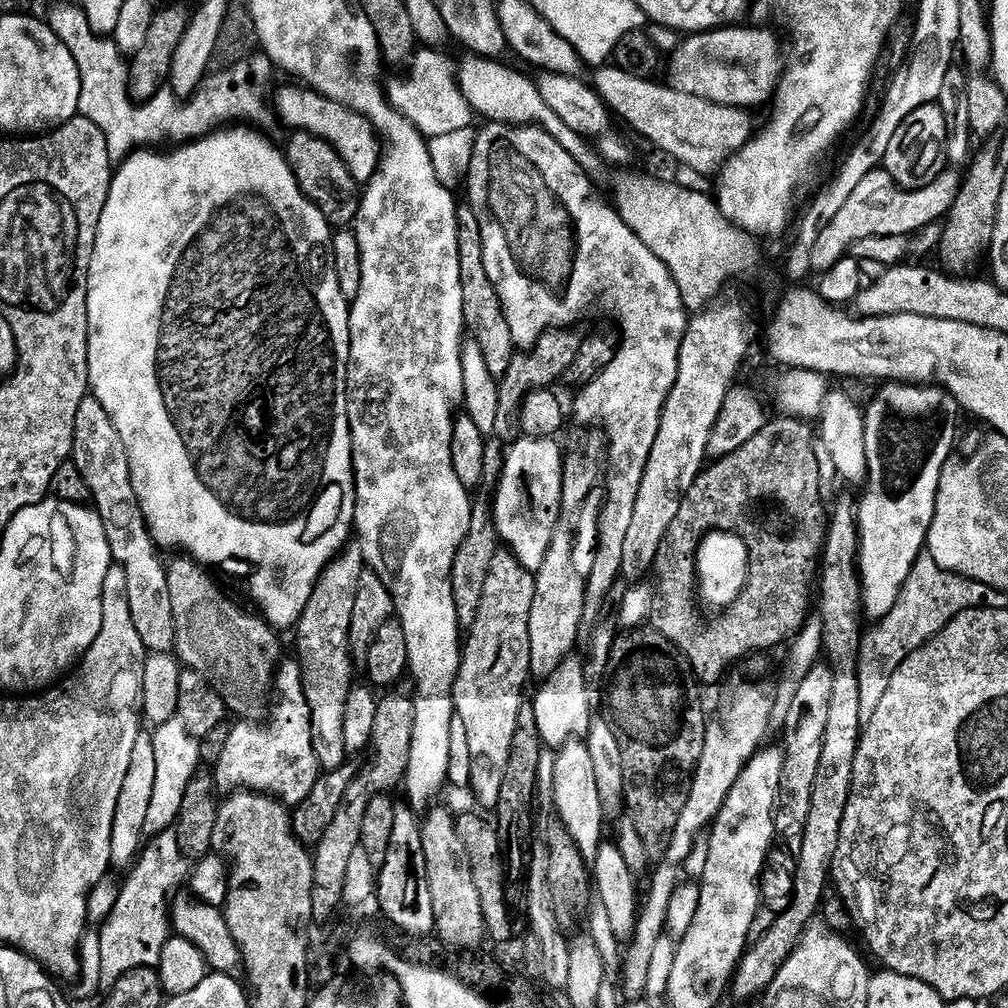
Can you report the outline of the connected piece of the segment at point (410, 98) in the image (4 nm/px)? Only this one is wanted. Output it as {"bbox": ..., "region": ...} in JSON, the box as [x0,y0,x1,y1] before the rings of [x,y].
{"bbox":[384,50,474,139],"region":[[[432,50],[424,52],[415,55],[414,68],[406,78],[394,78],[388,86],[385,85],[384,92],[389,105],[427,139],[471,127],[474,113],[459,91],[453,69],[450,70],[447,60],[438,56],[439,53]]]}

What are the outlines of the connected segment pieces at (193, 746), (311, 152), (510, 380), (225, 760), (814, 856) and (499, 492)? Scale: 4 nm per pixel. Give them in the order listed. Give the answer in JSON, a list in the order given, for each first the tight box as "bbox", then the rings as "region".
[{"bbox":[143,716,201,836],"region":[[[174,716],[168,722],[158,726],[151,735],[154,742],[154,762],[156,768],[154,792],[150,807],[146,812],[143,827],[145,835],[153,836],[173,827],[178,810],[182,806],[182,797],[193,774],[199,769],[201,741],[186,730],[180,716]]]},{"bbox":[286,130,360,227],"region":[[[298,130],[294,134],[288,148],[286,147],[286,155],[304,195],[318,205],[331,227],[349,227],[355,221],[360,207],[359,181],[349,174],[341,156],[333,149],[331,141],[307,130]]]},{"bbox":[493,326,582,442],"region":[[[568,326],[552,328],[544,332],[531,348],[513,355],[506,374],[499,381],[498,416],[493,428],[495,438],[508,440],[507,442],[515,441],[521,435],[519,413],[523,400],[531,392],[551,389],[555,380],[565,379],[568,367],[574,363],[578,346],[582,342],[582,336],[572,331],[576,330]]]},{"bbox":[214,658,322,806],"region":[[[296,658],[281,659],[274,675],[274,696],[277,700],[267,709],[268,717],[261,724],[256,722],[236,722],[232,733],[224,740],[224,749],[220,757],[214,760],[214,766],[220,770],[220,780],[216,783],[217,793],[231,794],[237,790],[251,790],[267,794],[285,806],[297,806],[314,790],[316,781],[322,775],[318,758],[314,754],[314,741],[311,732],[311,710],[303,690],[303,674],[300,661]]]},{"bbox":[730,674,862,1000],"region":[[[857,674],[834,676],[832,695],[828,706],[828,724],[824,740],[822,741],[818,770],[812,774],[811,780],[813,782],[810,792],[810,802],[806,810],[806,818],[802,828],[800,848],[798,852],[796,851],[795,855],[796,868],[792,877],[791,895],[784,908],[787,909],[771,924],[760,940],[756,944],[754,942],[746,950],[738,964],[730,984],[730,994],[731,996],[733,994],[738,1000],[748,1000],[756,994],[758,996],[767,991],[767,988],[777,976],[778,970],[788,960],[793,949],[796,948],[798,941],[803,936],[804,929],[809,927],[809,924],[813,921],[811,918],[820,904],[826,886],[828,887],[832,854],[836,851],[837,840],[840,837],[841,818],[845,810],[845,802],[848,801],[849,786],[852,784],[853,758],[859,744],[859,734],[862,730],[861,711],[859,709],[860,702]]]},{"bbox":[491,438,564,573],"region":[[[520,438],[502,460],[500,485],[496,488],[496,505],[491,505],[497,537],[504,540],[511,553],[530,573],[537,573],[548,553],[560,517],[560,495],[564,493],[562,448],[555,439]]]}]

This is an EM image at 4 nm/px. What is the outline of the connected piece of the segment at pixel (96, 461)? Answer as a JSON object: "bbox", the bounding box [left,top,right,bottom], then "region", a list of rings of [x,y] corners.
{"bbox":[71,396,176,654],"region":[[[85,396],[82,406],[78,406],[78,418],[74,422],[74,442],[72,443],[71,459],[76,460],[76,468],[92,495],[91,503],[94,511],[102,518],[102,526],[106,530],[108,545],[112,551],[112,559],[126,574],[126,588],[129,595],[131,621],[134,622],[135,632],[142,640],[147,653],[167,654],[175,649],[176,631],[174,630],[173,611],[170,603],[170,588],[168,569],[165,561],[160,561],[161,553],[158,545],[148,533],[148,524],[144,521],[144,515],[140,509],[140,499],[134,494],[132,485],[132,471],[128,465],[126,446],[122,446],[122,438],[118,430],[114,430],[114,422],[106,410],[102,410],[102,402],[98,402],[95,396]]]}

